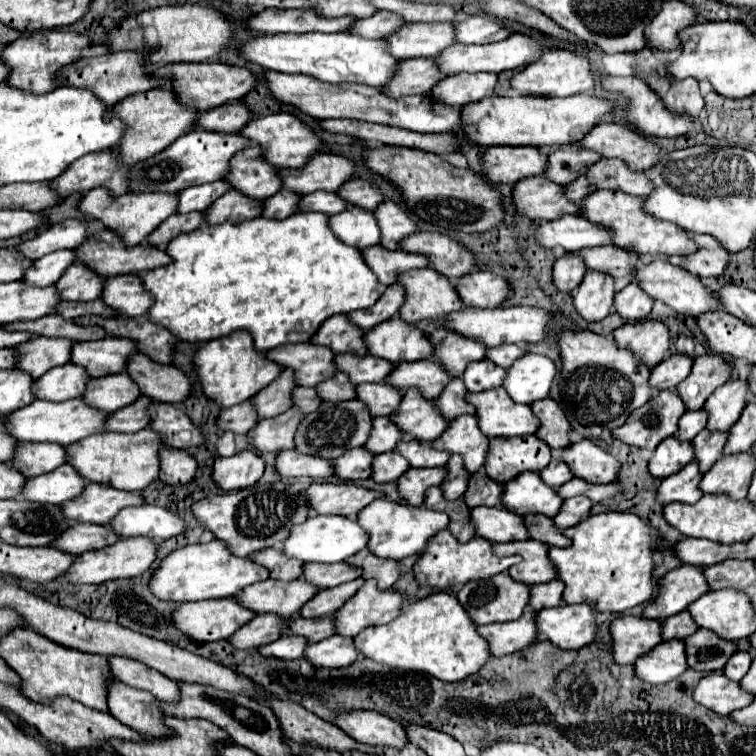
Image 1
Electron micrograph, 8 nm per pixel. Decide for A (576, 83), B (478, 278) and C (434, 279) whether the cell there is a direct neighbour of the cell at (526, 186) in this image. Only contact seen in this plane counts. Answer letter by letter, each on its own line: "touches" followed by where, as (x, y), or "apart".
A: apart
B: apart
C: apart

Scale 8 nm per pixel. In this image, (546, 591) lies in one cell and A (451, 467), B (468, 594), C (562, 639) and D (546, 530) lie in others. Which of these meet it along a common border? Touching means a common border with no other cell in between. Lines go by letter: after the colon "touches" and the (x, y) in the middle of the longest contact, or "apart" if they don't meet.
A: apart
B: touches (529, 597)
C: touches (549, 607)
D: apart

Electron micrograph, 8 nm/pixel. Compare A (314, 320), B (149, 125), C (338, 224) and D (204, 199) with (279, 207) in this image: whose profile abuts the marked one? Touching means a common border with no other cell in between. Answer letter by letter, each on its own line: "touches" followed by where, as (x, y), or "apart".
A: touches (277, 219)
B: apart
C: apart
D: apart

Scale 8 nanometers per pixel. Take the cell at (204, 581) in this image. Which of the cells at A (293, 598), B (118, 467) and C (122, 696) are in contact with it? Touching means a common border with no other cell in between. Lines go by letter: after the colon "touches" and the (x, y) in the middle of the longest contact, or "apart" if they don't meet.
A: touches (249, 585)
B: apart
C: apart

